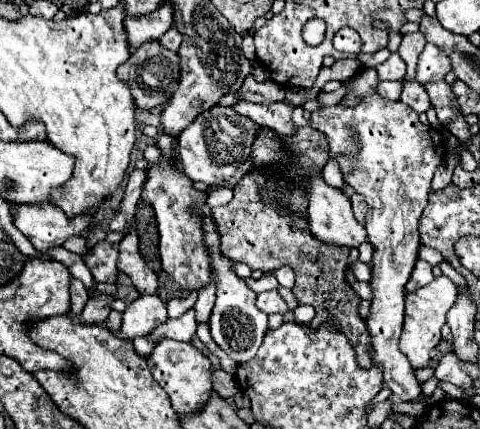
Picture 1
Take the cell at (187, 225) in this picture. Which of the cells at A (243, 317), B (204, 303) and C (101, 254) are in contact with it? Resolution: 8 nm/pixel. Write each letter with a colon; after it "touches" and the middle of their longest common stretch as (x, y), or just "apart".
A: touches (204, 247)
B: touches (206, 286)
C: apart

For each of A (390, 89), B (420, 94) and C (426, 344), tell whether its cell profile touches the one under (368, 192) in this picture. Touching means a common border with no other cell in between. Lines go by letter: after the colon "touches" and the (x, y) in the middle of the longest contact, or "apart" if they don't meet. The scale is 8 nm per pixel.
A: touches (384, 96)
B: touches (408, 106)
C: touches (401, 333)

